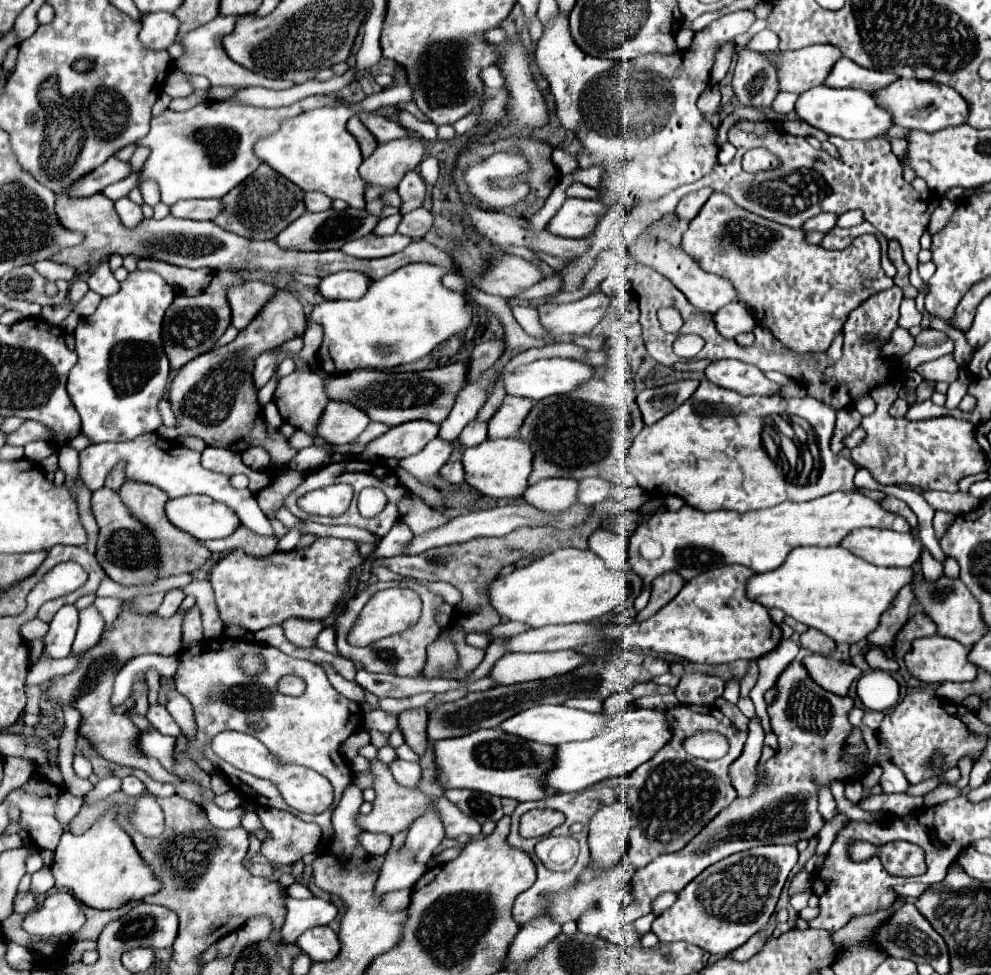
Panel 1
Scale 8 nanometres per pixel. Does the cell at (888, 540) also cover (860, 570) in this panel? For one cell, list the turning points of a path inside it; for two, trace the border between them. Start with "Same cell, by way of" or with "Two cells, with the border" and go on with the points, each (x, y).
Two cells, with the border (841, 546), (849, 549), (854, 555), (861, 557), (864, 561), (869, 561), (874, 565), (911, 568)

